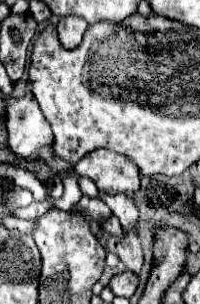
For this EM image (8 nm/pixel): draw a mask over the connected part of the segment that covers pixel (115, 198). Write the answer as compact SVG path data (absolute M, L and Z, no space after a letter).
M100 193L100 199L112 209L112 213L120 219L124 229L138 225L138 209L134 205L134 199L130 199L128 195L106 195L106 193Z

